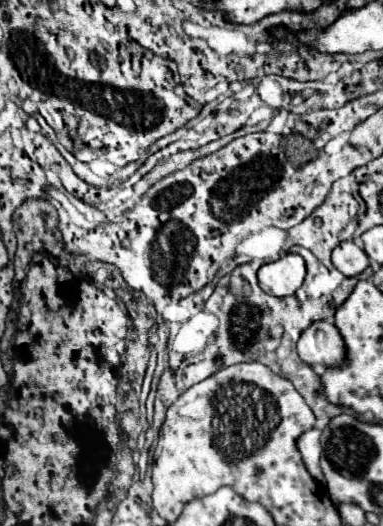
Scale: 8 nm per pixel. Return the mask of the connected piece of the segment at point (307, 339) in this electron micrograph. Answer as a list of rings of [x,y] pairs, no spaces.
[[[313,322],[297,342],[299,358],[309,366],[341,368],[347,362],[347,346],[335,324]]]

